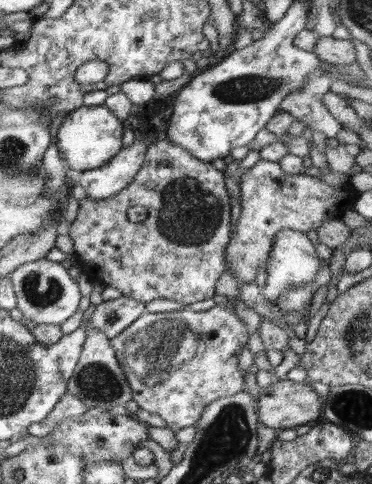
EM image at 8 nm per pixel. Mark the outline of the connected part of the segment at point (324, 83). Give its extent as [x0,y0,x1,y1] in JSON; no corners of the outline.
[280,75,343,139]

